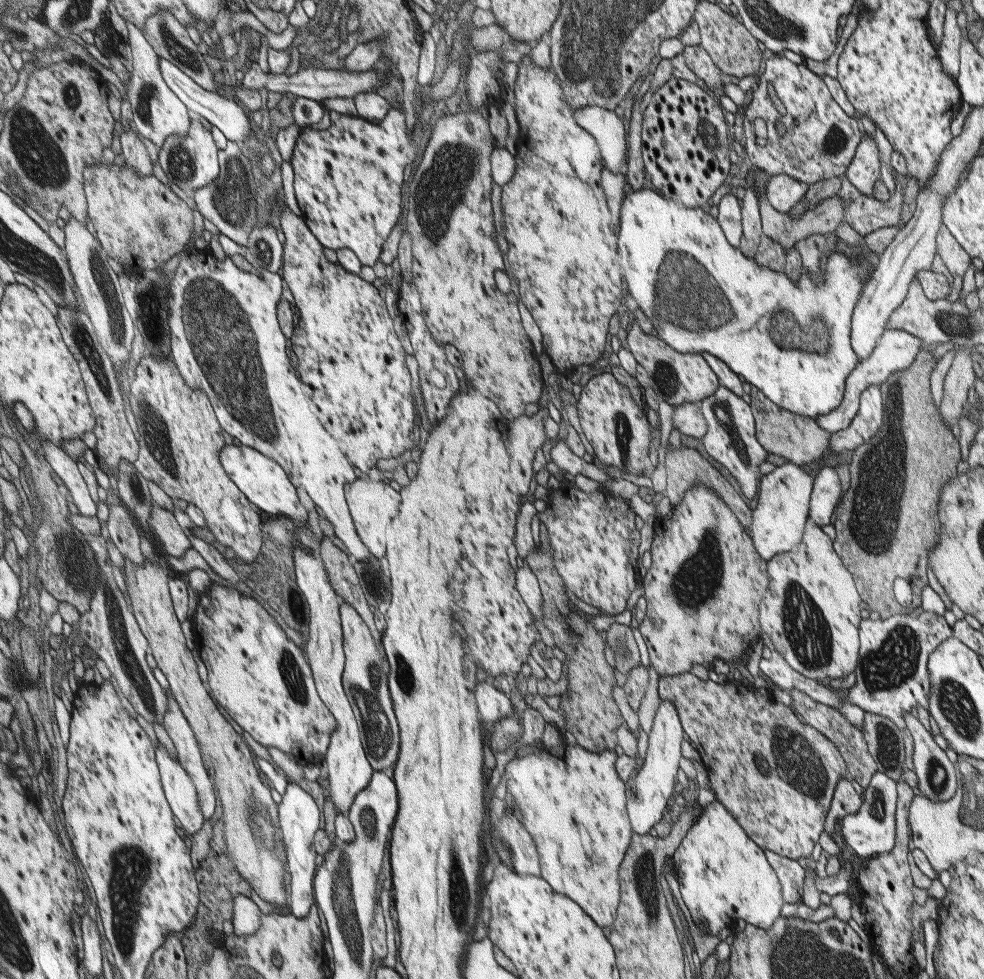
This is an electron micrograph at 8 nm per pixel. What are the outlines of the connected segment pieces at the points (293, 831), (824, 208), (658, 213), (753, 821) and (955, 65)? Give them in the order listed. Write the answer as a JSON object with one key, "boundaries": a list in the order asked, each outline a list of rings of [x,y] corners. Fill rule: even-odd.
{"boundaries":[[[[288,782],[282,801],[279,803],[280,827],[287,845],[288,872],[291,874],[290,910],[296,917],[305,918],[316,903],[314,891],[318,869],[317,850],[313,847],[315,834],[321,830],[321,808],[315,798],[305,792],[298,783]]],[[[764,191],[757,195],[757,211],[759,213],[759,222],[761,223],[761,232],[773,242],[777,242],[787,252],[794,247],[798,240],[803,240],[812,234],[827,234],[834,232],[837,225],[844,220],[842,200],[837,196],[826,198],[811,209],[807,209],[801,216],[793,218],[788,213],[777,212],[767,200]]],[[[637,190],[624,195],[620,206],[619,217],[619,266],[623,268],[623,278],[627,282],[629,294],[635,298],[639,308],[645,312],[645,316],[651,320],[656,336],[664,340],[673,350],[680,353],[699,353],[700,355],[711,353],[721,359],[737,376],[741,376],[755,388],[758,388],[773,404],[793,412],[795,414],[815,418],[827,414],[840,406],[842,402],[845,382],[848,375],[859,362],[857,353],[851,344],[851,323],[853,309],[857,306],[864,276],[868,273],[868,264],[865,259],[861,263],[849,261],[845,255],[835,252],[827,252],[826,258],[820,263],[822,276],[817,281],[802,268],[802,273],[797,285],[787,279],[782,272],[773,272],[766,266],[758,266],[753,259],[739,252],[729,245],[722,234],[719,222],[715,216],[705,213],[700,208],[687,208],[678,199],[661,198],[661,194],[655,194],[651,190]]],[[[684,672],[683,674],[659,677],[658,697],[660,700],[668,700],[674,704],[680,720],[680,726],[685,736],[689,737],[690,745],[693,748],[703,748],[703,756],[707,756],[707,764],[711,764],[711,772],[713,772],[713,778],[709,776],[709,780],[713,780],[711,784],[713,784],[712,790],[714,790],[714,796],[733,814],[735,820],[743,826],[747,836],[759,847],[770,850],[779,856],[790,858],[791,860],[803,857],[810,858],[811,852],[815,852],[815,848],[819,848],[819,840],[823,840],[823,836],[827,836],[827,832],[823,830],[823,823],[827,811],[830,810],[830,803],[836,790],[836,784],[838,784],[838,780],[847,780],[847,763],[837,746],[828,737],[823,736],[809,726],[809,724],[803,722],[802,716],[799,716],[799,713],[796,713],[793,707],[773,699],[767,689],[758,692],[755,686],[745,686],[745,688],[741,688],[741,686],[739,688],[723,686],[723,684],[713,682],[713,680],[699,679],[691,672]],[[755,702],[757,702],[759,710],[751,710],[755,706]]],[[[945,10],[943,21],[943,36],[937,46],[939,48],[939,56],[942,71],[951,78],[957,78],[959,72],[959,43],[964,31],[961,31],[955,23],[955,12]]]]}

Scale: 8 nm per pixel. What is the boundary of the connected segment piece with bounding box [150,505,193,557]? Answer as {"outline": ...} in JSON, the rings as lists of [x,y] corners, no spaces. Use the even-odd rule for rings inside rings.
{"outline":[[[155,505],[152,508],[150,528],[157,536],[167,554],[176,557],[186,555],[186,552],[193,548],[191,540],[187,538],[187,532],[179,524],[174,512]]]}

